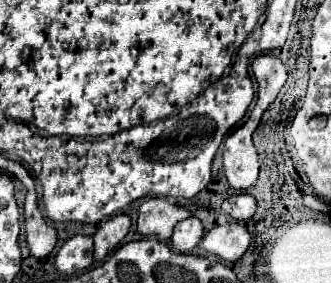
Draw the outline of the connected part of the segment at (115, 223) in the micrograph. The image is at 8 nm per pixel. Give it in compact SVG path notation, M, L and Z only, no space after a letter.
M117 214L117 216L111 216L109 220L105 220L95 236L93 236L93 242L95 242L95 260L101 262L107 258L107 254L111 250L115 250L115 246L127 236L129 232L129 226L131 226L131 218L125 216L125 214Z

